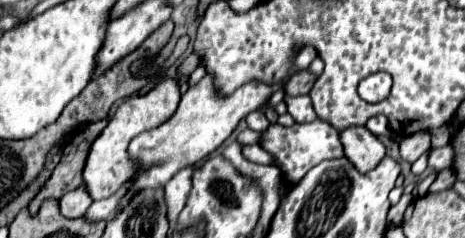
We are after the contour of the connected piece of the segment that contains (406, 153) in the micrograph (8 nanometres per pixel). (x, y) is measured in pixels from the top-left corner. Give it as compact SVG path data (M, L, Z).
M428 133L408 135L408 137L402 137L402 141L400 141L400 155L404 161L414 163L428 147L430 147L430 135Z

